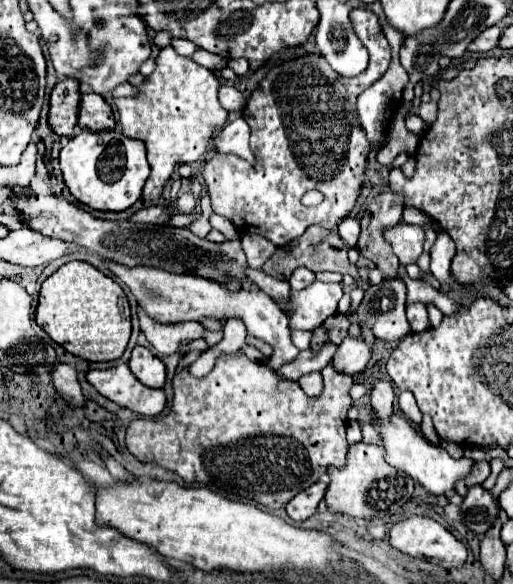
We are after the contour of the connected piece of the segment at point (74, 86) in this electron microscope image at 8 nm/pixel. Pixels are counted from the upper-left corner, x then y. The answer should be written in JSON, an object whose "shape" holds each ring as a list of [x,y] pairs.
{"shape":[[[67,77],[59,81],[51,91],[51,109],[49,109],[49,125],[57,135],[71,137],[77,125],[79,113],[79,81]]]}

